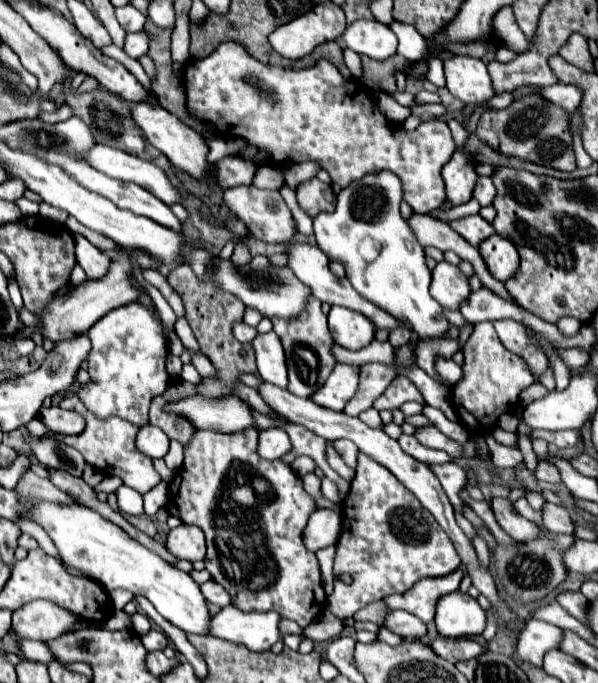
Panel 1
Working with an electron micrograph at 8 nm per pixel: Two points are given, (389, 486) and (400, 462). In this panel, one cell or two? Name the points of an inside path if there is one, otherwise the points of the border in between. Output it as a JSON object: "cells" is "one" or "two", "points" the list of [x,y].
{"cells":"two","points":[[362,452],[382,464],[384,468],[387,468],[403,484],[403,487],[406,487],[407,491],[414,494],[420,501],[420,504],[424,506]]}

